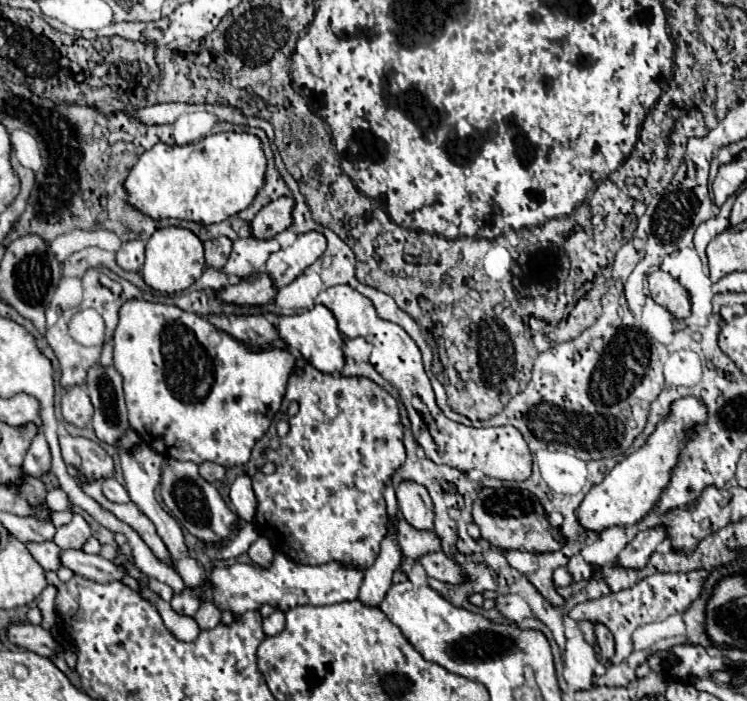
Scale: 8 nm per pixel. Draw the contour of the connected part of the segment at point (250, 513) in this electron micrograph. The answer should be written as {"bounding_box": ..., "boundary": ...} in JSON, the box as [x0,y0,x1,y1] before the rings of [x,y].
{"bounding_box":[230,474,254,522],"boundary":[[[242,474],[232,482],[230,502],[242,520],[246,522],[254,520],[254,492],[250,488],[250,476]]]}

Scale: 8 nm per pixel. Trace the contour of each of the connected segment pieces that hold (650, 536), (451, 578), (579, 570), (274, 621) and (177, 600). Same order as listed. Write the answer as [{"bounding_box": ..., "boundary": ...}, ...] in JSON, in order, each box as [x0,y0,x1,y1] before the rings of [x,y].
[{"bounding_box":[618,526,666,570],"boundary":[[[654,526],[654,528],[646,528],[640,530],[618,554],[618,566],[624,570],[640,570],[648,564],[652,552],[656,550],[656,546],[666,538],[666,530],[662,526]]]},{"bounding_box":[418,552,464,584],"boundary":[[[442,552],[424,554],[422,558],[418,558],[418,564],[422,564],[426,574],[436,578],[436,580],[450,582],[450,584],[460,584],[464,580],[464,576],[460,574],[458,564],[454,564],[454,560],[450,560]]]},{"bounding_box":[566,554,592,582],"boundary":[[[576,554],[576,556],[570,556],[568,558],[566,568],[568,568],[570,576],[572,576],[572,582],[582,582],[582,580],[588,580],[590,578],[590,568],[592,566],[586,564],[580,554]]]},{"bounding_box":[262,610,286,636],"boundary":[[[276,610],[272,616],[264,618],[262,624],[264,624],[266,636],[276,636],[276,634],[282,632],[282,628],[284,628],[284,624],[286,624],[286,622],[284,622],[284,614],[282,614],[280,610]]]},{"bounding_box":[170,588,200,618],"boundary":[[[186,588],[182,594],[174,594],[170,606],[172,606],[174,612],[192,618],[196,614],[198,606],[200,606],[198,604],[198,594],[194,594],[194,592],[190,592],[190,588]]]}]

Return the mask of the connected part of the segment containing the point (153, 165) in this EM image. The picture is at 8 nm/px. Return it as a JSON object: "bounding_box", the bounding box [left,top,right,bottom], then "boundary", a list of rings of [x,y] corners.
{"bounding_box":[124,134,266,226],"boundary":[[[212,134],[186,146],[156,144],[138,158],[124,180],[126,204],[152,220],[176,218],[208,226],[248,208],[262,186],[264,172],[266,158],[260,140],[250,134]]]}

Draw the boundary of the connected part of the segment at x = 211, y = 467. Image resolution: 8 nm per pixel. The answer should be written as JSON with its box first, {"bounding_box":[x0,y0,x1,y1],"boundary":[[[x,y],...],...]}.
{"bounding_box":[198,462,226,484],"boundary":[[[204,462],[198,468],[200,475],[212,484],[223,480],[226,474],[226,468],[214,462]]]}

